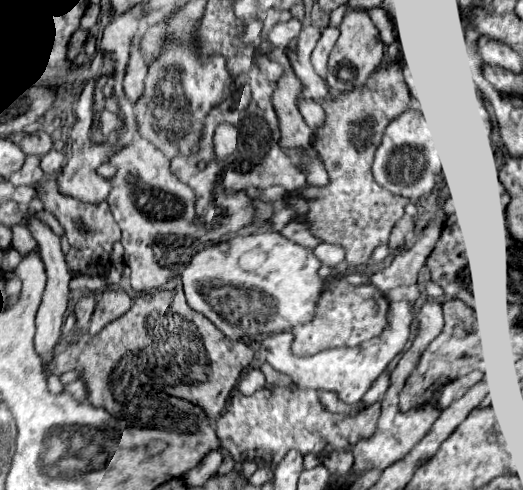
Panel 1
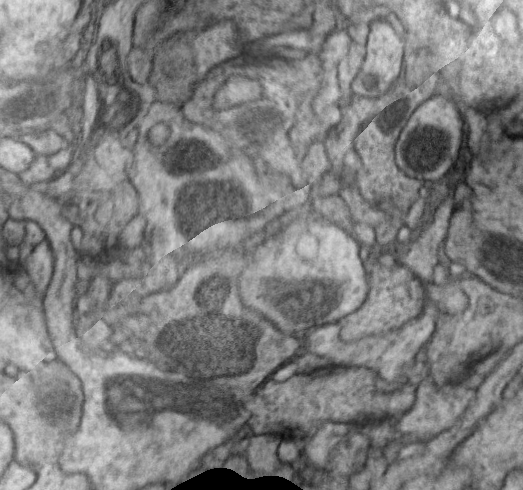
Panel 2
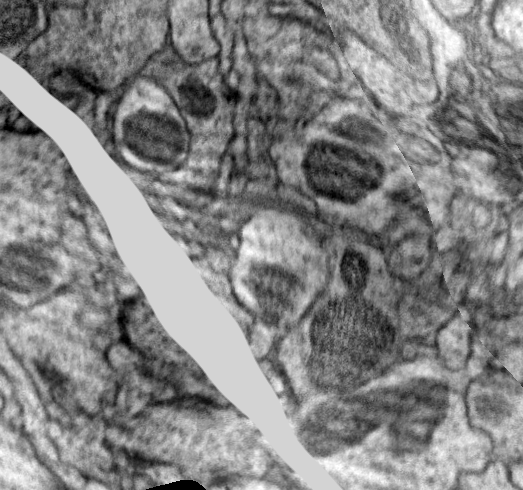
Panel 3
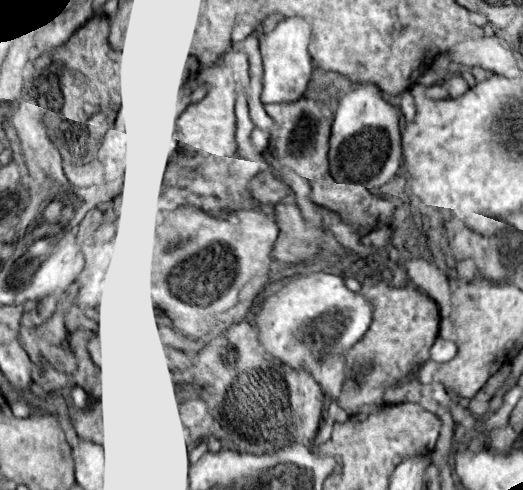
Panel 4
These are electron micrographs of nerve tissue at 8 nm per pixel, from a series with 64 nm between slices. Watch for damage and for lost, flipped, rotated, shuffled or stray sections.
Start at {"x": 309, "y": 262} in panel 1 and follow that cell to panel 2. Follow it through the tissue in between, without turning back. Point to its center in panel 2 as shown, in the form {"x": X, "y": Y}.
{"x": 315, "y": 279}

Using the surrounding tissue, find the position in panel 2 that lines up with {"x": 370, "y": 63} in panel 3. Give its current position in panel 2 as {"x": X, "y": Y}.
{"x": 195, "y": 50}

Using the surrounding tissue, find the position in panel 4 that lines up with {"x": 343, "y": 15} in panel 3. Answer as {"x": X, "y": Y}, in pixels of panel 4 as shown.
{"x": 99, "y": 91}

